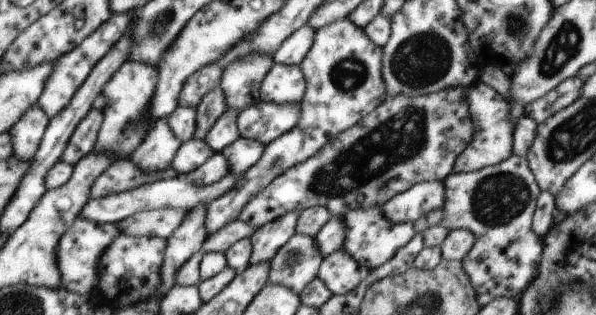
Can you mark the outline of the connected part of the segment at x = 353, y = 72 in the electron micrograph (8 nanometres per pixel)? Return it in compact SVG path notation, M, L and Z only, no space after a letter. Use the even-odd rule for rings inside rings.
M348 17L318 29L309 53L299 66L306 79L306 90L301 101L302 114L298 124L289 133L268 143L259 161L241 174L238 182L228 192L208 203L206 237L231 223L231 220L239 218L247 202L263 191L276 177L307 161L327 142L334 140L336 135L353 127L363 117L363 113L367 115L386 97L380 72L382 49L377 47L362 29L354 26Z

